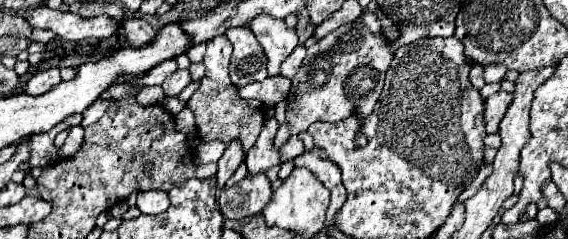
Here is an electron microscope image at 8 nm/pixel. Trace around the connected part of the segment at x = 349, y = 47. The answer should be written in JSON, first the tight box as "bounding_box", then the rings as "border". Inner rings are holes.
{"bounding_box":[280,20,394,160],"border":[[[362,20],[352,24],[344,24],[312,44],[306,50],[304,64],[300,72],[292,78],[292,88],[288,94],[288,108],[286,108],[286,124],[290,130],[290,138],[280,148],[280,160],[292,160],[304,152],[304,144],[300,140],[300,132],[308,130],[314,122],[338,122],[348,118],[350,114],[358,114],[364,120],[384,86],[384,74],[392,62],[394,52],[390,50],[388,42],[380,36],[372,36],[370,30],[364,26]]]}

